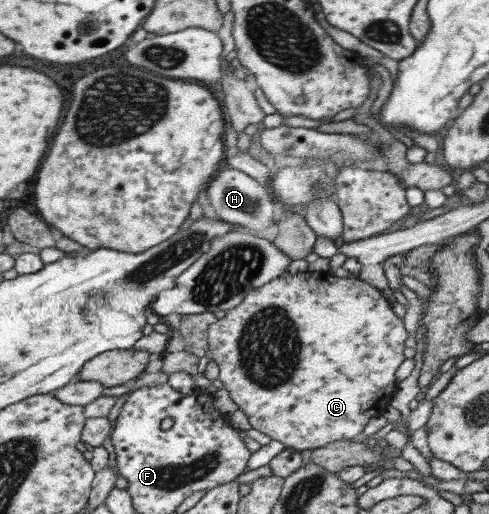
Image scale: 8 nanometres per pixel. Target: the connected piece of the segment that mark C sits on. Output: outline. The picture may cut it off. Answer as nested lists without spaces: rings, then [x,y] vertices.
[[[305,271],[274,278],[271,282],[250,290],[237,306],[226,311],[222,318],[206,328],[206,335],[211,360],[219,369],[218,379],[229,393],[229,398],[247,417],[252,428],[267,435],[271,440],[281,442],[285,448],[299,452],[315,450],[337,440],[357,439],[370,418],[381,416],[385,412],[396,389],[394,373],[405,359],[403,342],[407,338],[401,313],[385,292],[361,281],[358,277],[347,277],[339,272],[325,274]]]

